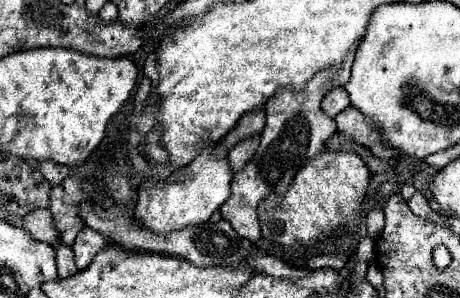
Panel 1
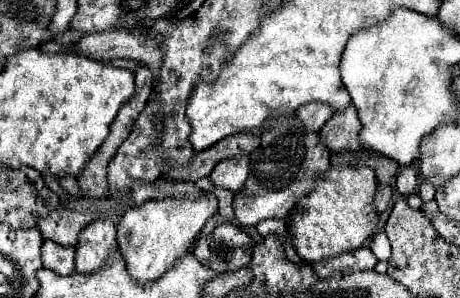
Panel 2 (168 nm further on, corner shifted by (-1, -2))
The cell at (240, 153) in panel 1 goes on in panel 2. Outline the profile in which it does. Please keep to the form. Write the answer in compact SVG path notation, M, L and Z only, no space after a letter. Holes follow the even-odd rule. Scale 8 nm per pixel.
M237 156L237 158L229 158L229 160L219 162L215 166L215 170L211 172L209 180L215 186L237 192L243 186L247 174L249 174L249 156Z

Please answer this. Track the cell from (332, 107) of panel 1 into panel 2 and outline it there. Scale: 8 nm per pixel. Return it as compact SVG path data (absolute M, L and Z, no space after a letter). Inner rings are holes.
M309 102L297 110L297 118L309 130L321 130L323 124L333 116L333 108L321 102Z

